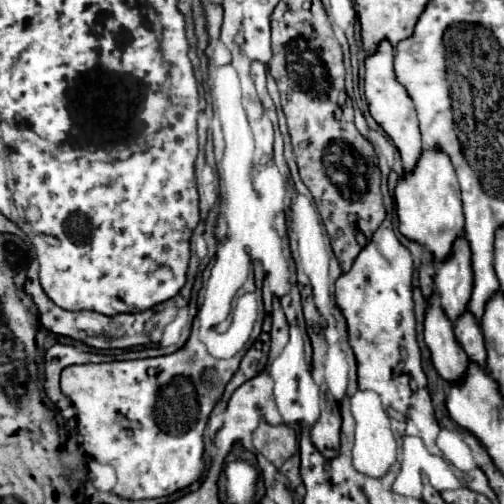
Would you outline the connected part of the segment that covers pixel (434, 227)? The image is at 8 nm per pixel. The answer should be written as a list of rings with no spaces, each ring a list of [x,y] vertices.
[[[423,150],[413,172],[405,174],[399,180],[395,188],[395,204],[397,204],[399,232],[407,240],[413,240],[429,248],[435,260],[445,262],[445,254],[449,254],[449,246],[453,246],[453,238],[465,232],[461,192],[449,156],[439,150]]]

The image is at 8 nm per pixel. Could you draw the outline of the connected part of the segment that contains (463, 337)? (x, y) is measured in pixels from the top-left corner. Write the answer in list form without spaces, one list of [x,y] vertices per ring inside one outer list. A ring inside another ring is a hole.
[[[465,312],[461,318],[455,320],[453,328],[457,334],[457,342],[461,342],[461,348],[469,356],[469,362],[481,362],[481,366],[485,366],[487,358],[485,358],[483,334],[481,334],[481,326],[473,318],[473,314]]]

